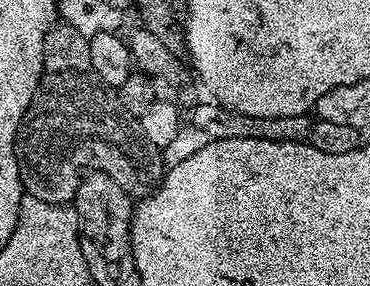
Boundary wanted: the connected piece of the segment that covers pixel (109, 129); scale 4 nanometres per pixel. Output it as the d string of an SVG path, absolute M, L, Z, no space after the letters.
M63 23L53 24L44 40L44 72L40 75L40 85L24 117L16 130L16 160L20 163L24 178L20 184L24 189L51 201L70 201L73 185L76 185L77 170L81 166L97 165L102 172L115 174L116 182L130 191L133 198L143 198L152 192L164 179L165 154L150 145L140 134L140 126L123 109L117 94L94 71L90 63L89 38Z

